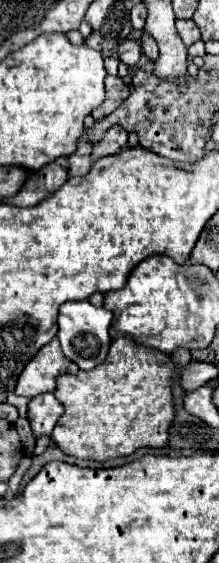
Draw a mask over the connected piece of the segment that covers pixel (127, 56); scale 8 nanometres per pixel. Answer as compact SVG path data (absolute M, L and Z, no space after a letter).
M126 40L118 46L118 58L120 62L124 62L126 66L136 66L138 64L138 56L140 56L140 42L136 40Z

